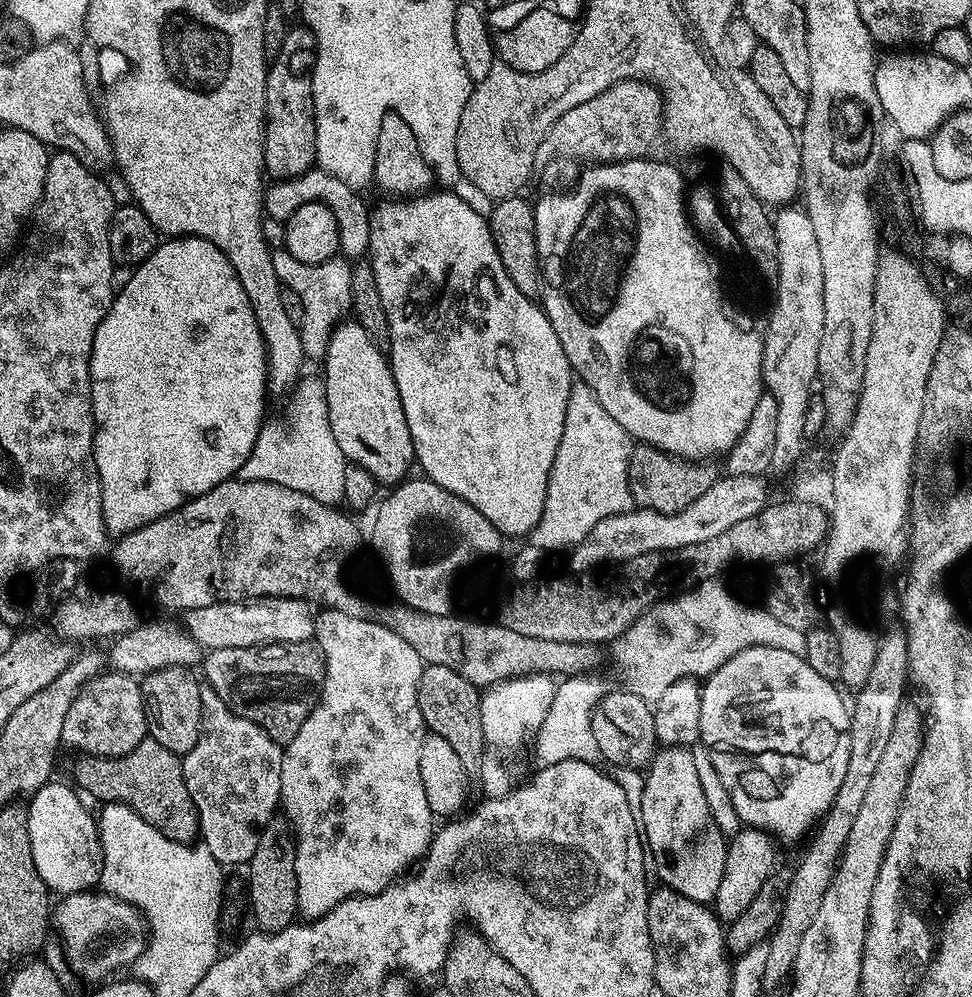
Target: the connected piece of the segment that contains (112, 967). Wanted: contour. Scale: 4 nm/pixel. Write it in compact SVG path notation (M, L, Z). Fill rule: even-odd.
M91 890L91 891L85 891L85 892L78 892L78 893L70 893L68 895L65 895L63 899L61 899L59 902L61 902L60 905L55 905L54 908L54 928L56 931L56 928L58 931L60 931L60 937L58 937L59 943L62 945L62 951L66 957L66 964L69 969L73 968L74 971L77 972L78 975L81 976L84 980L100 980L103 981L105 978L111 977L113 974L111 972L116 972L119 970L119 968L124 968L127 966L135 965L136 960L140 955L143 954L144 948L148 945L148 921L145 920L143 912L140 911L140 909L135 908L133 904L127 904L125 900L119 900L118 897L112 896L109 894L109 892L105 892L103 890Z

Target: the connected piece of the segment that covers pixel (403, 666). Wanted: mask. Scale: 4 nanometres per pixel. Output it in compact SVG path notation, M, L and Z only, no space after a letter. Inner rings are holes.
M331 610L319 613L314 640L324 658L324 688L320 691L316 709L308 715L306 722L302 722L302 730L298 730L298 734L294 734L292 741L284 748L280 791L283 815L291 824L296 838L294 870L298 874L299 915L308 920L317 920L351 896L373 896L388 885L395 884L413 865L424 859L424 853L432 845L434 835L434 817L430 802L426 802L426 790L422 787L422 774L418 770L418 754L422 754L422 742L426 735L422 710L418 710L418 682L422 678L425 663L421 660L418 650L414 650L410 642L398 638L394 630L386 630L386 626L376 623L375 620L354 618L350 614Z

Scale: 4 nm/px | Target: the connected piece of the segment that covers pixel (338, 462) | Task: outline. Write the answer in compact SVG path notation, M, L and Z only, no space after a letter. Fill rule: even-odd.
M301 375L287 400L288 421L284 428L261 428L254 450L250 450L250 458L246 458L239 470L239 479L286 486L310 494L310 498L323 504L339 505L344 499L342 481L346 479L346 461L338 442L334 442L334 430L330 430L323 379L319 375Z

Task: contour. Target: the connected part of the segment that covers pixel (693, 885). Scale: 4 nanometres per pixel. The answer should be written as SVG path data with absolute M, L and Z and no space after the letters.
M688 746L678 748L661 747L652 757L646 769L644 789L642 790L642 818L638 822L646 841L646 852L650 864L656 867L659 883L666 888L673 888L678 894L690 898L699 904L711 905L718 894L718 886L722 886L724 867L726 866L726 837L710 814L710 806L706 806L706 790L702 790L702 782L698 779L698 769L694 767L692 749Z

